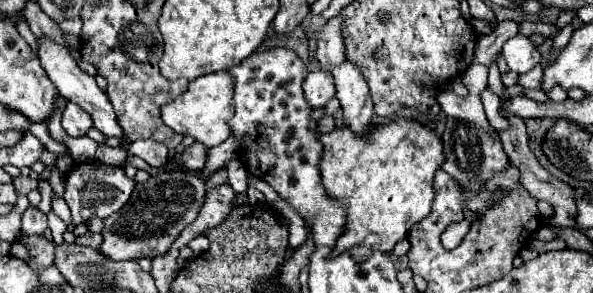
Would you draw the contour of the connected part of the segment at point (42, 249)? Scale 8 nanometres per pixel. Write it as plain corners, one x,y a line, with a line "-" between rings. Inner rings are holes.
24,231
16,233
16,241
22,243
28,249
28,259
26,265
34,271
34,273
42,273
48,267
56,265
56,245
52,239
46,239
42,233
40,235
26,235

